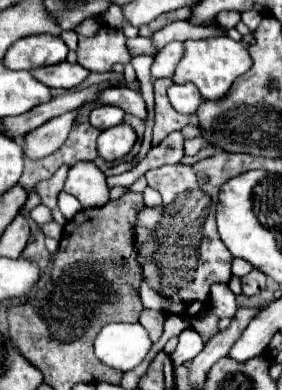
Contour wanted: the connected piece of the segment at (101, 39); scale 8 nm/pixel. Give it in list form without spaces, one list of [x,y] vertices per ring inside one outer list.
[[[102,25],[94,37],[78,37],[78,63],[90,71],[110,71],[114,63],[128,63],[132,59],[124,45],[122,29]]]

